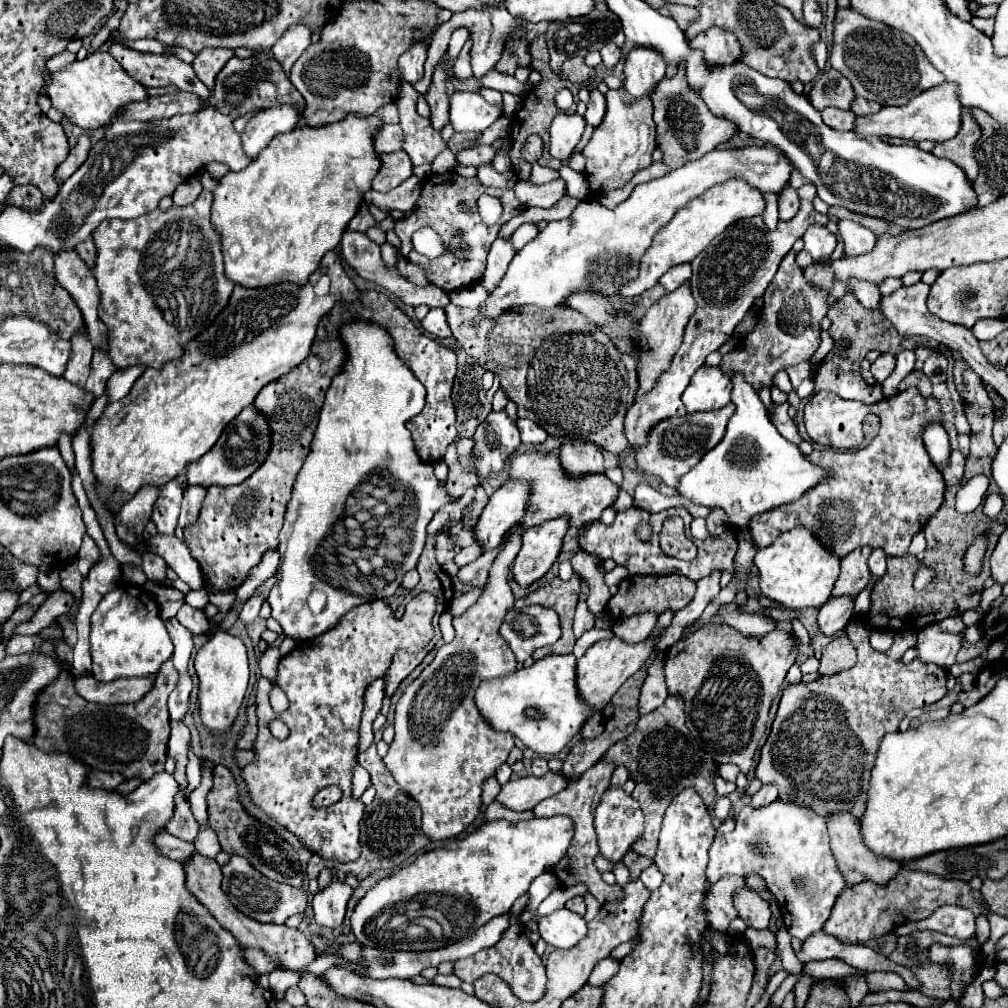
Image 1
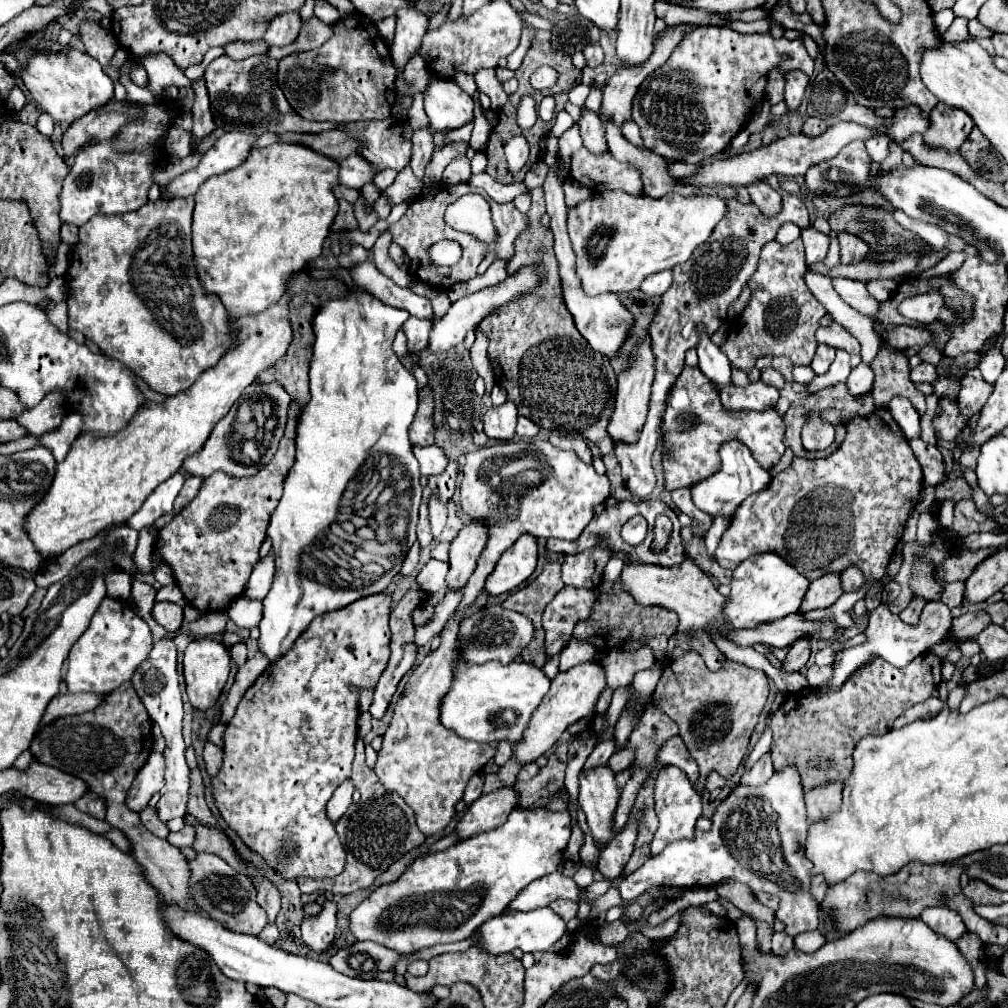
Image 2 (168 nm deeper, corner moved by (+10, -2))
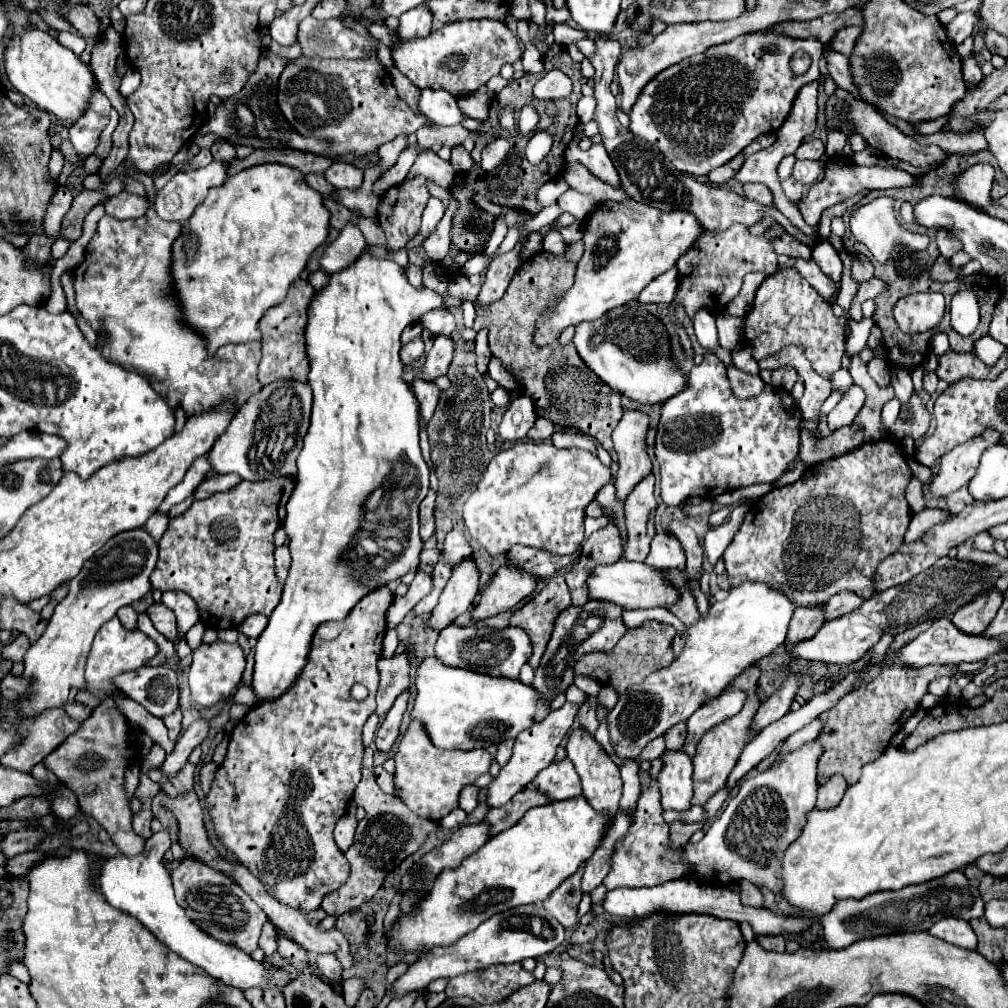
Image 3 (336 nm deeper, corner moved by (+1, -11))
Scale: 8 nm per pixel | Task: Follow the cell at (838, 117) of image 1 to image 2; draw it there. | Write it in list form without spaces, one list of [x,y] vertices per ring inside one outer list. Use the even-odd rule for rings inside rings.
[[[809,117],[809,119],[803,123],[803,127],[801,127],[801,133],[807,135],[807,137],[817,137],[817,135],[821,135],[821,133],[825,133],[825,131],[827,131],[825,121],[823,121],[823,119],[817,119],[817,117]]]

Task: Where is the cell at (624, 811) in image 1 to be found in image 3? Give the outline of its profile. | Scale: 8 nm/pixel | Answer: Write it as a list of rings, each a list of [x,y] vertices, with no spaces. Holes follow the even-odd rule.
[[[574,728],[572,734],[568,736],[568,758],[576,766],[576,772],[582,780],[582,796],[590,802],[590,806],[598,812],[608,814],[612,818],[618,812],[618,804],[622,798],[622,778],[618,772],[618,766],[612,762],[612,758],[600,748],[600,744],[594,740],[592,734],[584,732],[582,728]]]

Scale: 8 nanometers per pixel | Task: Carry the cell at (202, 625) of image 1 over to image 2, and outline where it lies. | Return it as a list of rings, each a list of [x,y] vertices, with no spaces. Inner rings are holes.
[[[167,601],[155,603],[151,613],[153,613],[153,619],[167,631],[179,631],[183,623],[183,609],[179,609],[175,603],[167,603]]]

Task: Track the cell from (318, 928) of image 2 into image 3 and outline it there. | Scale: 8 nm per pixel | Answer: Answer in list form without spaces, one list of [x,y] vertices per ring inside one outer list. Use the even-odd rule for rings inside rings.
[[[318,954],[316,966],[326,978],[330,978],[334,988],[340,988],[344,968],[342,968],[342,964],[338,964],[338,956],[334,956],[334,954]]]

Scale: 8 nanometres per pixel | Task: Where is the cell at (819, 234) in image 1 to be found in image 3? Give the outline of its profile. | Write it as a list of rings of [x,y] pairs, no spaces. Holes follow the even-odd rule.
[[[816,240],[816,242],[814,242],[814,248],[812,248],[812,260],[820,266],[820,270],[822,270],[828,278],[840,282],[842,260],[840,260],[838,252],[834,250],[834,246],[832,246],[830,242],[826,242],[826,240]]]

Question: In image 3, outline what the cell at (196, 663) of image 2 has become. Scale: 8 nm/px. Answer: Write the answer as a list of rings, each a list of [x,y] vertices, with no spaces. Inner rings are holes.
[[[214,642],[214,644],[202,644],[198,650],[192,654],[192,666],[188,672],[188,682],[190,682],[190,692],[192,700],[204,708],[210,708],[218,702],[224,702],[240,684],[242,672],[244,672],[244,654],[238,644],[228,644],[228,642]]]

